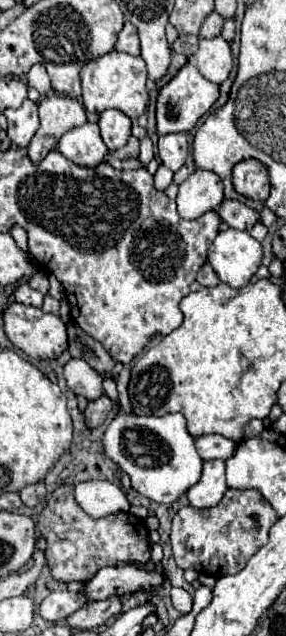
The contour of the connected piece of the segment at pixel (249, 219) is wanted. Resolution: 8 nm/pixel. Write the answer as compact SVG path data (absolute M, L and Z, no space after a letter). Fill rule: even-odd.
M223 201L221 209L219 209L221 219L233 227L233 229L243 229L243 231L251 231L251 227L259 221L259 213L255 209L249 209L245 203L241 201Z

